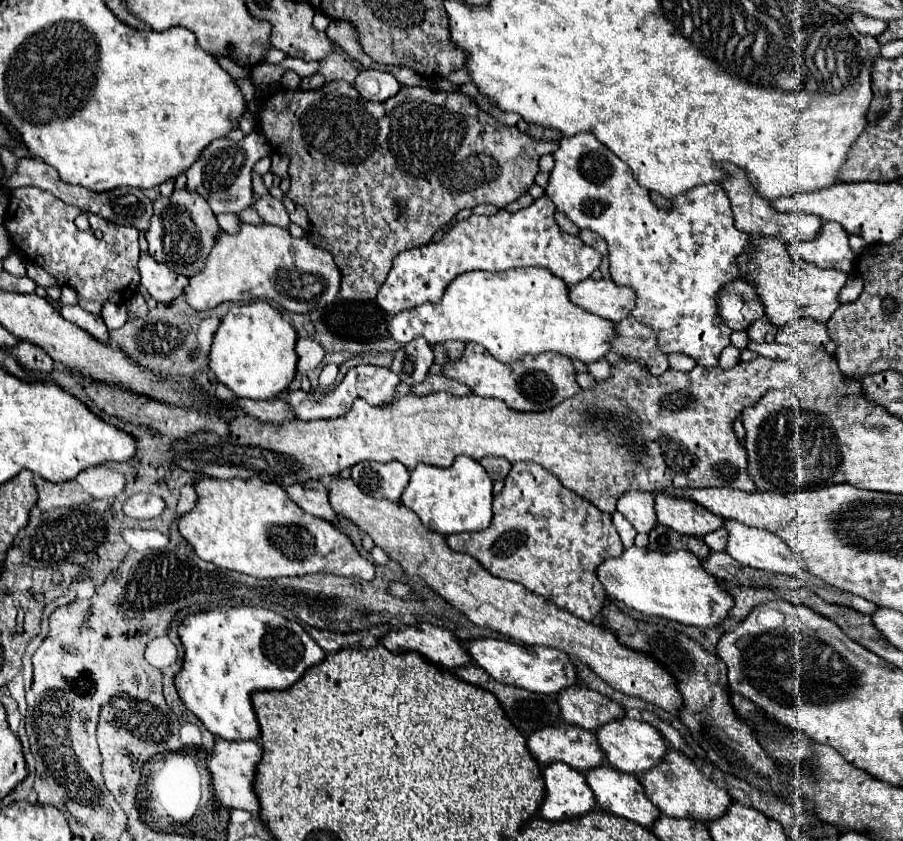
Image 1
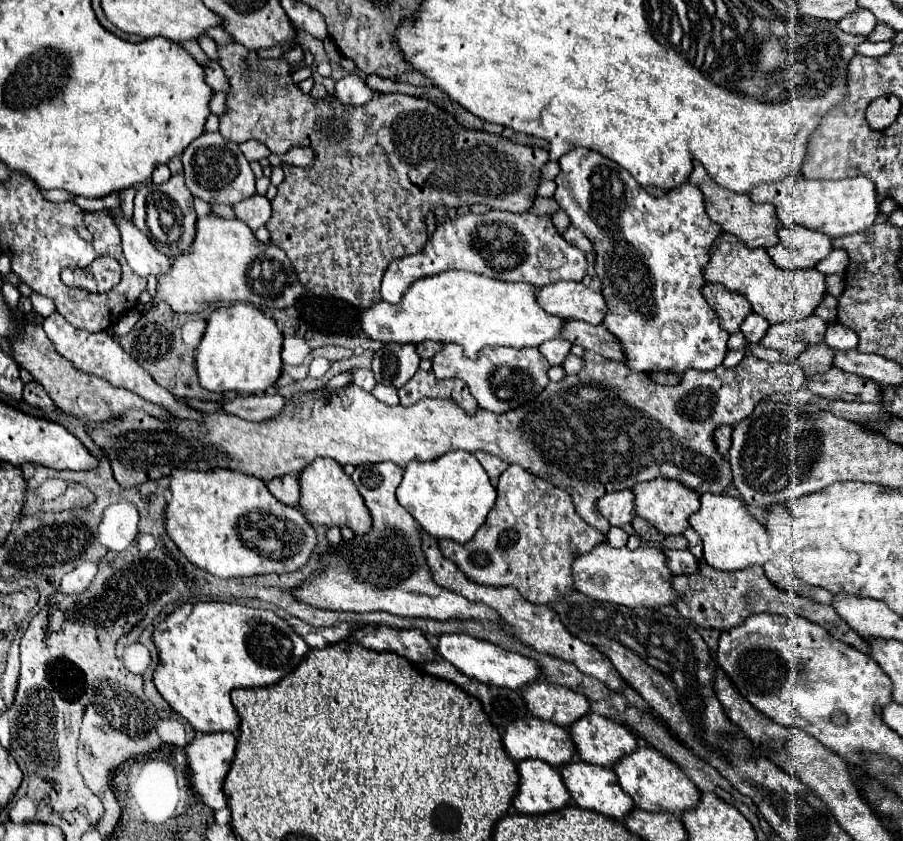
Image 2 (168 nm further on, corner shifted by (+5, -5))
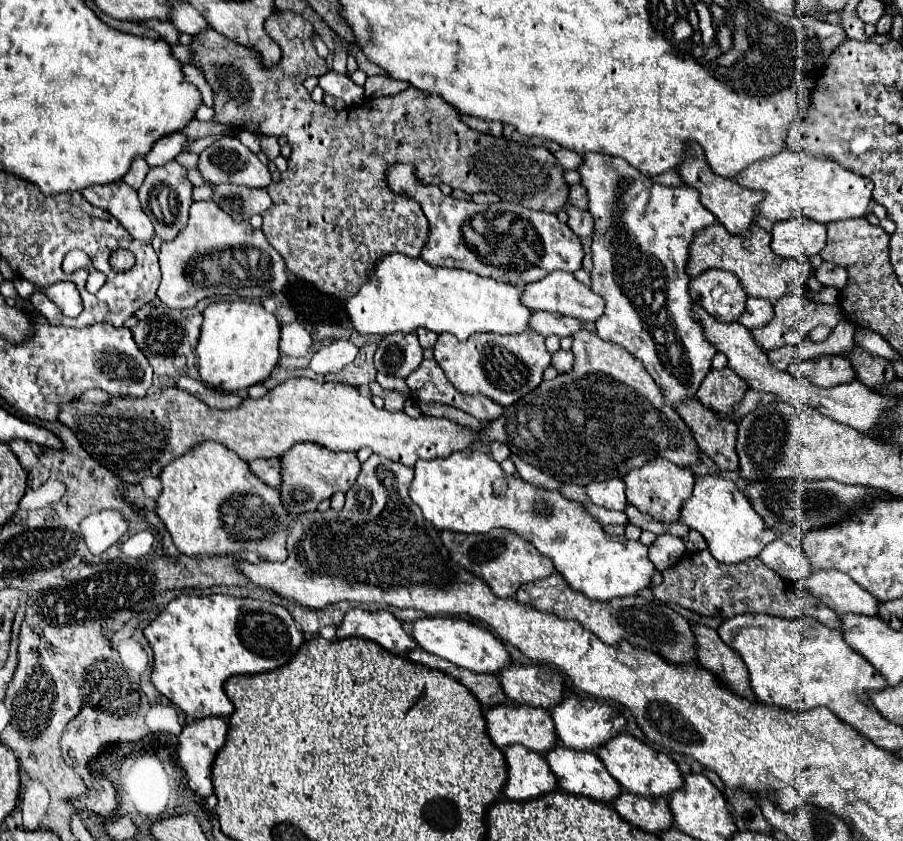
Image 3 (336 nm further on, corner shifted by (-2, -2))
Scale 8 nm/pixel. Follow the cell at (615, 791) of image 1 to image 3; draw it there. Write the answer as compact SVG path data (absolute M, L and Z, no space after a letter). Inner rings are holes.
M559 746L551 752L547 752L545 758L547 758L547 764L551 766L553 774L557 776L559 788L569 792L569 794L587 796L591 800L599 800L599 802L605 802L605 804L613 804L615 796L621 794L621 786L611 778L605 764L597 758L595 752L579 752L579 750L567 748L567 746Z

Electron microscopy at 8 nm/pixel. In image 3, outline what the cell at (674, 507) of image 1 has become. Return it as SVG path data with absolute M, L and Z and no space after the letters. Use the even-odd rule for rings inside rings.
M651 460L643 468L631 470L623 480L625 480L625 494L629 504L637 506L645 514L651 514L655 520L667 524L679 520L679 512L685 500L691 498L691 486L695 486L693 472L687 468L679 468L669 460Z

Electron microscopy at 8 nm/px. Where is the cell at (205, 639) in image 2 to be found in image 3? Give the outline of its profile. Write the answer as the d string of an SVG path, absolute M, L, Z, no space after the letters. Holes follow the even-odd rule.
M179 596L175 598L147 628L145 638L153 648L153 686L179 706L189 720L199 720L207 716L229 718L233 714L233 704L225 694L225 680L241 674L263 674L287 664L297 650L305 644L305 636L295 624L287 608L251 600L251 598L233 598L233 596Z

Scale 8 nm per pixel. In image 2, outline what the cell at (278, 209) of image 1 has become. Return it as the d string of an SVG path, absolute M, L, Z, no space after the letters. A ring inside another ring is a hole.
M252 195L240 203L234 205L234 213L240 221L244 221L252 231L256 231L258 227L264 227L272 215L272 207L270 201L264 195Z

